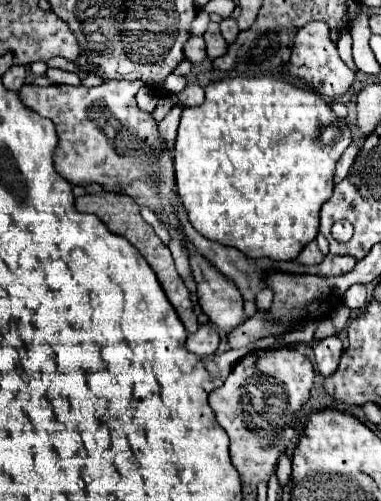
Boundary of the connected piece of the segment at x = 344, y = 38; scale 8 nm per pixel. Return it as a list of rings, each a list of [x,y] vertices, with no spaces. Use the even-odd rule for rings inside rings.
[[[345,28],[345,30],[341,32],[341,38],[339,38],[339,42],[337,42],[337,48],[339,48],[339,56],[341,56],[341,60],[343,60],[343,62],[357,74],[359,68],[355,66],[353,56],[351,56],[351,34],[349,34],[349,28]]]

